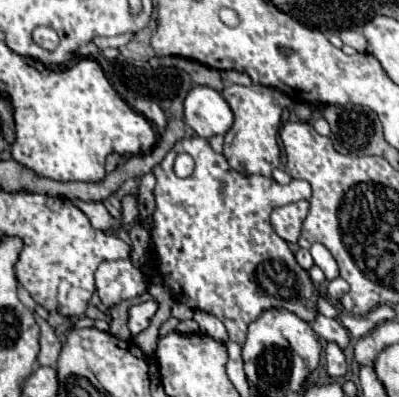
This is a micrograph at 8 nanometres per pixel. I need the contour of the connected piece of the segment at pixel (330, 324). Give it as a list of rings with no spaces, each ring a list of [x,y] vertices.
[[[317,314],[315,320],[311,322],[311,328],[317,332],[317,336],[321,336],[321,338],[325,338],[329,342],[337,342],[341,348],[345,348],[349,344],[347,330],[335,318],[327,318],[323,314]]]

